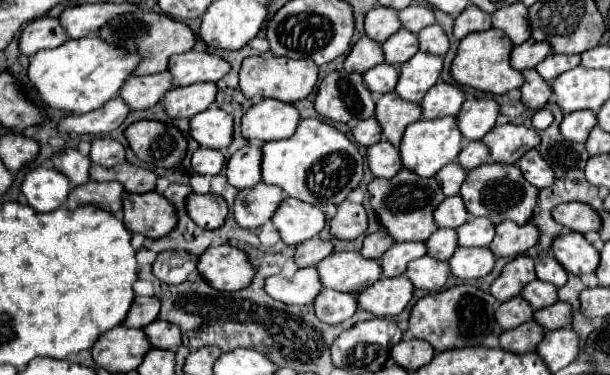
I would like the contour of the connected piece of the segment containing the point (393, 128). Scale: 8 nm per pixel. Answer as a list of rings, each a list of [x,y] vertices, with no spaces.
[[[386,93],[376,101],[376,121],[382,127],[382,137],[398,147],[404,129],[420,119],[420,105],[400,99],[396,93]]]

